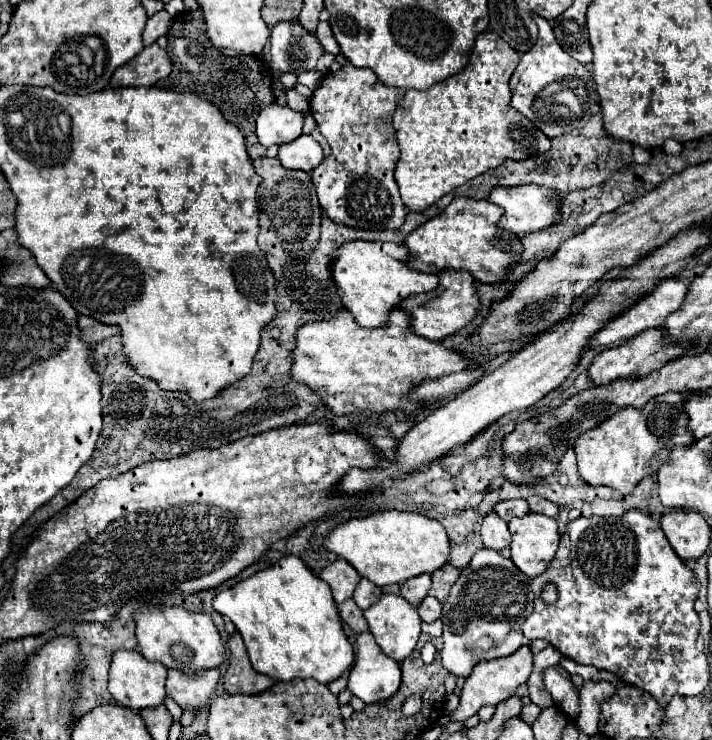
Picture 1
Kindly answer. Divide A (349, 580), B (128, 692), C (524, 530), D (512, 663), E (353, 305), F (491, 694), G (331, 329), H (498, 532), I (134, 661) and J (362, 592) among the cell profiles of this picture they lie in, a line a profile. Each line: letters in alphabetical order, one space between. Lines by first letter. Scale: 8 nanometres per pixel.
A
B I
C
D F
E
G
H
J

